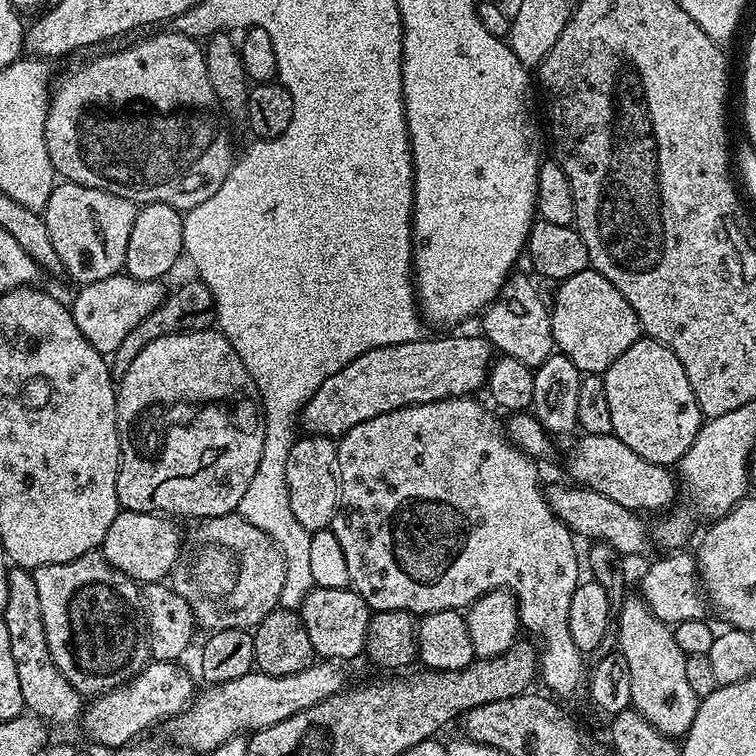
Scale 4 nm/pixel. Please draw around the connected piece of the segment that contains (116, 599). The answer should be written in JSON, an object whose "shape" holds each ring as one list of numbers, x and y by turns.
{"shape":[[99,552,32,572,54,666,81,697,95,698,144,671,150,662,148,617,141,585,114,570]]}

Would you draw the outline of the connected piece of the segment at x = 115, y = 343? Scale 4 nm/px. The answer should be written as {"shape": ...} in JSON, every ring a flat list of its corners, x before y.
{"shape":[[117,274,110,278,102,278,98,282,90,282,79,289,73,300,70,300,72,317,82,330,86,342,94,346,94,350,111,354,122,346,122,338,142,322,164,301,166,288,160,280,139,280,127,274]]}

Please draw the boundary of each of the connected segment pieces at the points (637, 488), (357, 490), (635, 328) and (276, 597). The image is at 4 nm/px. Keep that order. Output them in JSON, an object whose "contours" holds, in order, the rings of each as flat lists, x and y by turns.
{"contours":[[[581,435,579,439,568,456,568,472,577,485,593,488,598,494,606,494,606,498,618,502,618,506,641,513,656,512,678,496,677,481,665,465,646,462,618,437]],[[455,396,449,400,435,400,429,404,412,404,408,408,399,408,398,410,390,410,386,414,378,414,378,418,370,418,366,422,362,422,358,426,354,426,350,431,342,437,339,437,336,445,336,457,338,458,338,479,340,481,340,502,336,505,336,513,332,519,330,525,334,538,338,538,338,546,342,546,342,554,346,554,346,570,348,571,348,579,350,581,350,587,352,591,367,602,369,609,372,612,410,612,413,614,423,614,426,612,437,612,438,610,450,610,451,608,457,610,467,609,469,604,474,603,478,598,482,598,487,592,493,592,496,588,504,588,506,591,511,592,516,598,516,605,520,607,520,626,526,633,533,632,534,635,540,639,538,641,538,653,539,653,539,671,538,676,544,684,549,693,556,698,564,698,560,696,572,696,576,691,581,690,582,685,586,680,586,664,584,668,584,660,586,660,585,653,578,650,578,646,574,646,574,638,570,636,570,600,574,598,574,590,582,583,582,575,580,576,580,566,582,570,582,560,576,557,576,543,578,543,577,537,571,532,566,525,564,525,559,518,554,514,552,507,548,505,548,497,545,489,540,489,540,472,536,469,537,461,533,457,527,456,521,448,517,448,507,435,496,425,495,411,487,412,482,405,476,401,476,398,472,396]],[[593,267,582,270,582,274,574,274,570,278,559,281,556,301,551,301,550,311,553,328,553,342,558,351,582,374,603,374,621,354,626,354,636,340,641,339,642,329,630,302,622,298,622,294,600,272]],[[231,512,225,516,209,516,201,519,200,524,192,532,192,541,187,541,186,551,181,555,174,571,170,576,171,587,176,589,176,592,186,598,186,602,192,611,192,617,195,618,197,625,201,629,217,632,223,628,247,628,255,629,257,624,262,622,262,618,266,618,266,614,270,614,275,608,280,607,280,595,282,594,282,584,286,582,286,562,282,558,282,554,278,550,278,546,271,538,268,537,262,530,258,530,258,526,250,526,250,522,246,522,246,518,242,518,236,512]]]}

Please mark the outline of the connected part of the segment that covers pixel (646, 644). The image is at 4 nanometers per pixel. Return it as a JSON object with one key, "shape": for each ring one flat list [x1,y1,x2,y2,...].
{"shape":[[632,594,621,606,620,616,614,620,614,636,618,641,618,651,626,658,626,666,630,666,631,707,661,735,687,736,700,700,686,678,686,656,678,650,672,628,658,619,639,595]]}

